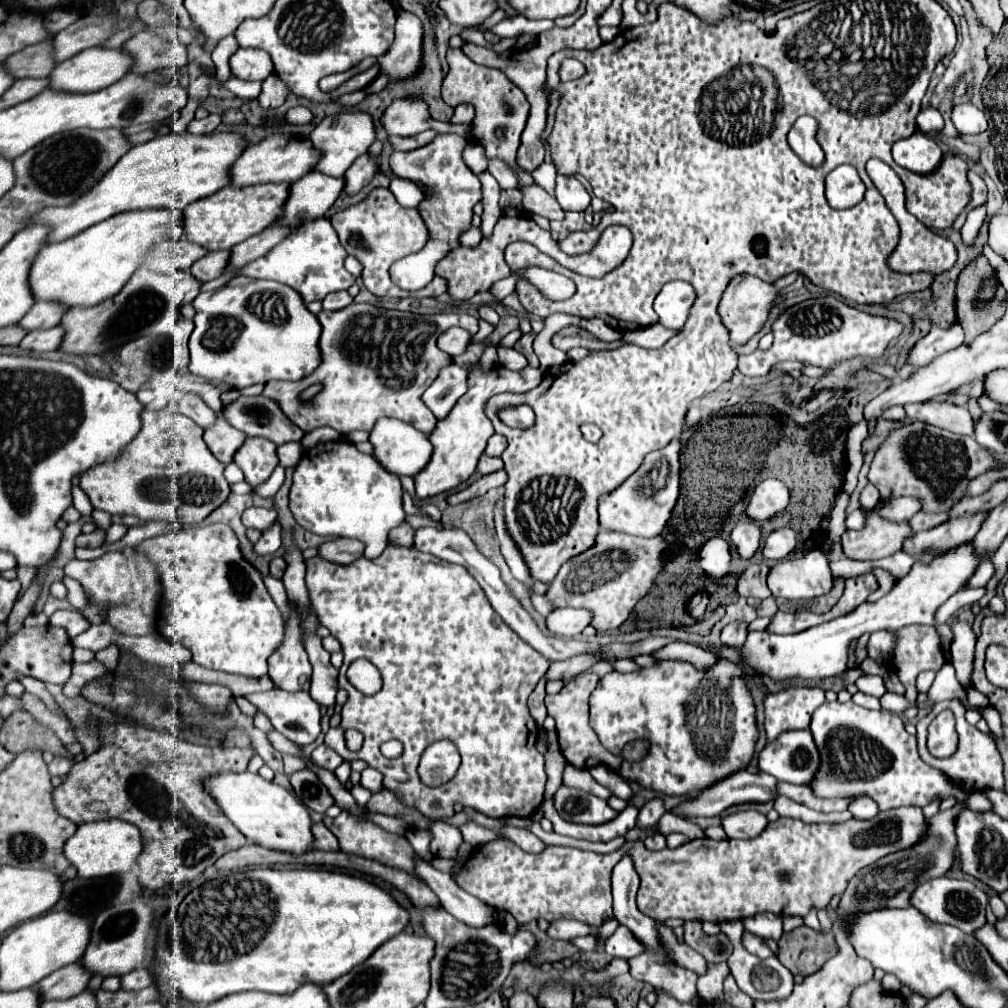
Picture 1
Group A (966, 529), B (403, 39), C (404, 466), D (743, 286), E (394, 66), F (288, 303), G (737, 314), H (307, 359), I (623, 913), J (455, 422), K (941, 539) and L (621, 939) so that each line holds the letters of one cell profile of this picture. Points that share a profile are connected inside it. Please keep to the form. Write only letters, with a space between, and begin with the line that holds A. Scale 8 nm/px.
A K
B E
C
D G
F H
I
J
L

